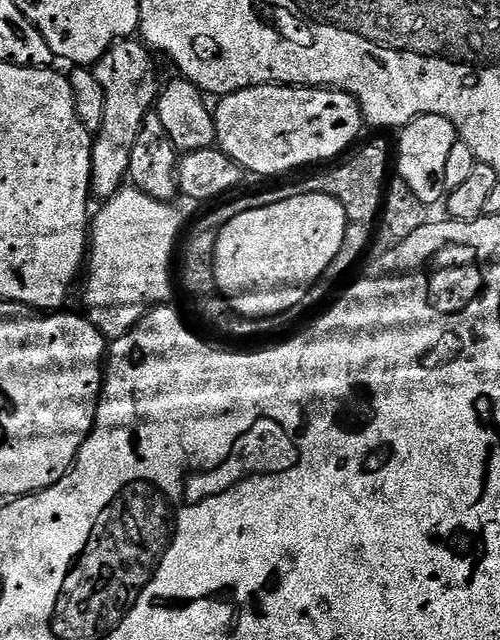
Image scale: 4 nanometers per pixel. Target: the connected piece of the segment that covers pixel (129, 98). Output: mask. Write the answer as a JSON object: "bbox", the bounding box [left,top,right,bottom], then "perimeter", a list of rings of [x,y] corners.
{"bbox":[91,39,159,198],"perimeter":[[[140,39],[119,40],[110,46],[107,54],[92,65],[91,71],[99,78],[103,94],[107,98],[107,110],[103,110],[103,126],[93,136],[94,197],[108,198],[121,191],[131,166],[131,150],[135,150],[135,138],[143,118],[156,105],[159,83],[157,68],[153,65],[154,53]]]}

